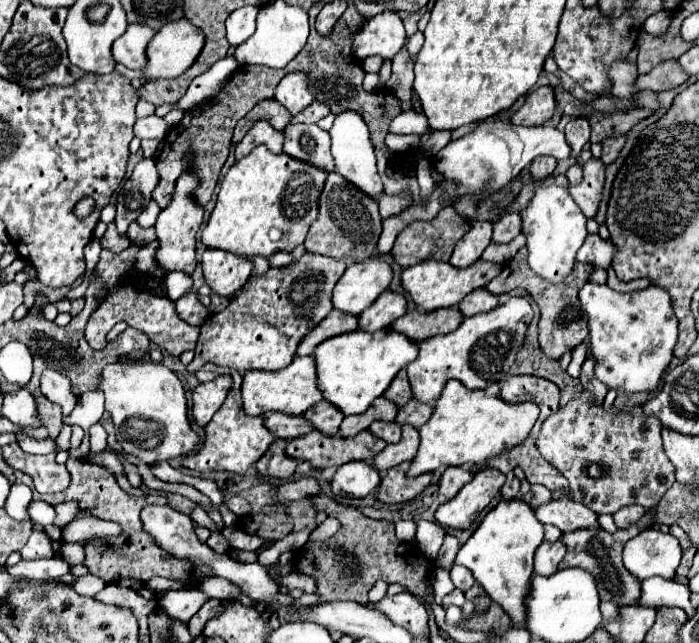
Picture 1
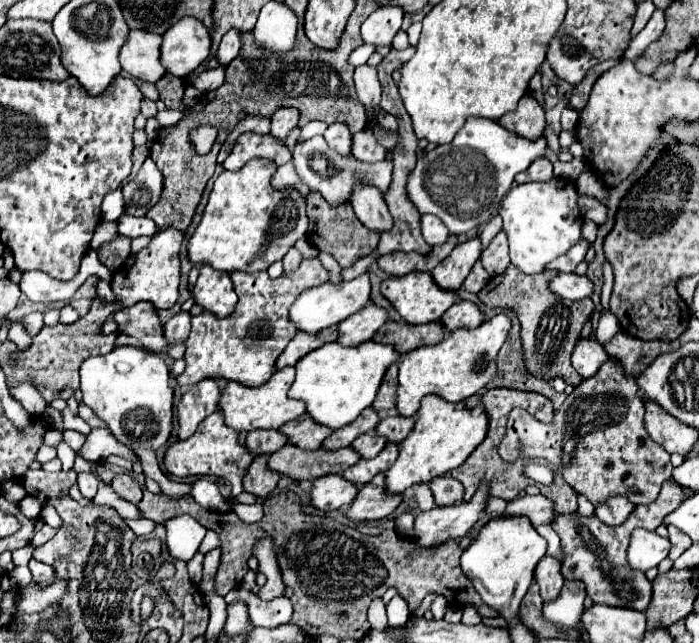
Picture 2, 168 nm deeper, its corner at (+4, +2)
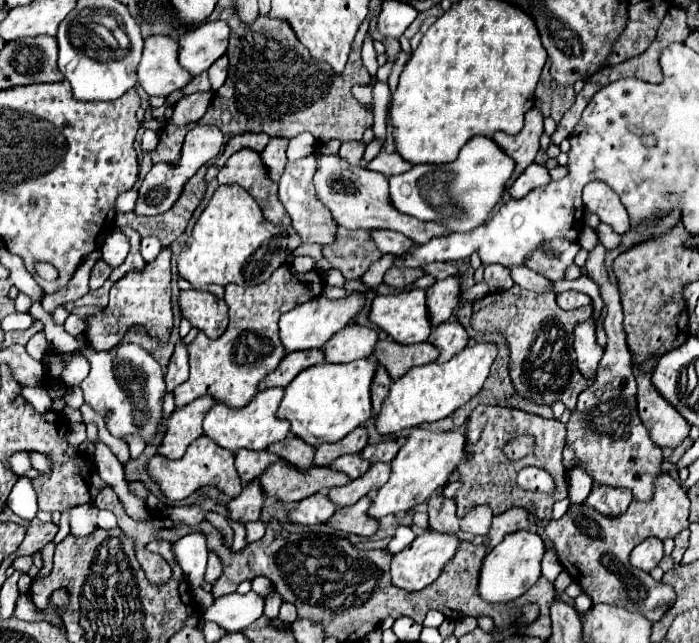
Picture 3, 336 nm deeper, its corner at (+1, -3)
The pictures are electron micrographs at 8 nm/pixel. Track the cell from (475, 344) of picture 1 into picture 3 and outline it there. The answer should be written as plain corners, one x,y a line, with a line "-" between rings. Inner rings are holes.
474,344
456,354
450,362
444,364
432,362
408,370
402,378
398,378
392,384
390,394
376,416
376,430
382,436
392,436
404,428
416,428
450,416
454,410
458,410
462,404
466,404
472,396
480,392
494,358
496,358
494,344

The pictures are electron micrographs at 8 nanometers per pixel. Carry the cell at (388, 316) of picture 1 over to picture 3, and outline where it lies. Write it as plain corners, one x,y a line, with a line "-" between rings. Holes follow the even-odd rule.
350,322
344,330
334,334
330,342
322,346
324,362
346,364
352,360
368,358
374,352
376,342
378,342
378,336
372,328
364,328

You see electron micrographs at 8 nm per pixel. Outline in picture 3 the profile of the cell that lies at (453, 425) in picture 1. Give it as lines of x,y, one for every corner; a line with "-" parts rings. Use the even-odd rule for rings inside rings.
414,428
404,446
398,450
396,458
390,462
390,480
376,492
372,506
368,508
368,516
380,520
388,514
404,514
412,510
416,504
426,502
430,496
438,494
444,488
444,484
464,458
466,436
462,432
432,432
426,428

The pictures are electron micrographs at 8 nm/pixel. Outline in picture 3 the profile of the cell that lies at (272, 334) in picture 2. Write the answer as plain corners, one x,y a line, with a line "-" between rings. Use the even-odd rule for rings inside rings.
290,264
280,266
266,282
258,286
226,286
226,304
230,314
230,324
226,332
210,340
202,332
188,344
190,378
176,386
174,404
182,408
200,396
212,396
216,402
230,408
246,406
258,392
258,382
270,374
280,360
286,356
284,346
278,336
278,320
284,312
296,308
322,294
322,276
312,270
308,274
296,274

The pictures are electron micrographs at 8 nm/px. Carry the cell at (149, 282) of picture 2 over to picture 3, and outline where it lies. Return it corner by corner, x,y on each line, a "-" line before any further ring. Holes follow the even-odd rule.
162,248
158,258
154,262
148,262
142,272
128,272
122,280
118,280
110,290
110,304
100,314
88,318
86,322
88,322
86,340
96,352
118,346
124,334
134,326
146,328
148,336
152,336
160,344
168,344
172,332
170,248

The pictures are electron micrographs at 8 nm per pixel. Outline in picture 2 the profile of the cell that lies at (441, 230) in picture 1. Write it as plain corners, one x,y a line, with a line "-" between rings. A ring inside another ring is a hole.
449,235
449,241
445,241
445,245
437,245
433,247
431,253
423,255
423,253
403,253
403,251
393,251
389,255
381,255
379,257
379,267
383,271
387,271
389,275
407,275
411,271
431,271
439,261
443,261
451,249
457,245
457,235

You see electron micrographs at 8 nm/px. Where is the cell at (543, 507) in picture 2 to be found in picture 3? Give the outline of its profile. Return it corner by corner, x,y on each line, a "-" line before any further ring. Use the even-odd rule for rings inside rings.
514,508
506,510
498,516
494,516
492,526
488,530
488,550
494,548
506,534
518,532
518,530
528,530
528,512

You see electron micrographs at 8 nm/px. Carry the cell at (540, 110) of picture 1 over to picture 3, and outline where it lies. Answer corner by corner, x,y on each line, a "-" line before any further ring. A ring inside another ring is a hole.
532,108
526,112
526,120
524,120
524,128
520,130
520,134
516,136
508,136
504,132
496,132
492,136
492,140
516,162
516,170
512,174
512,178
508,180
506,188
510,188
510,184
526,170
526,166
530,166
534,162
534,156
540,148
540,134
544,132
542,128
542,114
540,110

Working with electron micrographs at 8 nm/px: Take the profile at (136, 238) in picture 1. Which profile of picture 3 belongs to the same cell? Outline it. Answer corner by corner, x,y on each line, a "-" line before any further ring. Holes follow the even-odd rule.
102,260
96,262
96,266
92,268
92,274
90,274
90,290
100,288
108,280
110,272
112,272
112,268
106,266
106,262
102,262

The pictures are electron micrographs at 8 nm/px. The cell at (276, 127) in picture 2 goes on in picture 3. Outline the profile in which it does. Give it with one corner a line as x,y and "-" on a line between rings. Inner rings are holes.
272,138
268,142
268,146
264,148
264,152
260,154
262,156
262,162
268,170
268,178
272,178
272,182
278,182
282,172
284,172
284,166
288,162
286,157
286,146
288,146
288,140
286,138

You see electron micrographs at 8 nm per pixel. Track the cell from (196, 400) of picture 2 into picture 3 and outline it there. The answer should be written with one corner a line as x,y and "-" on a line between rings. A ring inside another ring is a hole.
202,396
196,402
174,410
166,422
166,432
158,446
158,454
168,460
178,460
184,456
186,448
202,434
202,420
212,404
212,398

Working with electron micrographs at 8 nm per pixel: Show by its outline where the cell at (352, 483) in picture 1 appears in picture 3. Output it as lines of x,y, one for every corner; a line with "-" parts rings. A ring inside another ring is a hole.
312,494
304,500
298,502
296,508
288,510
288,522
292,524
302,524
302,526
314,526
328,522
328,518
336,512
336,506
322,494

